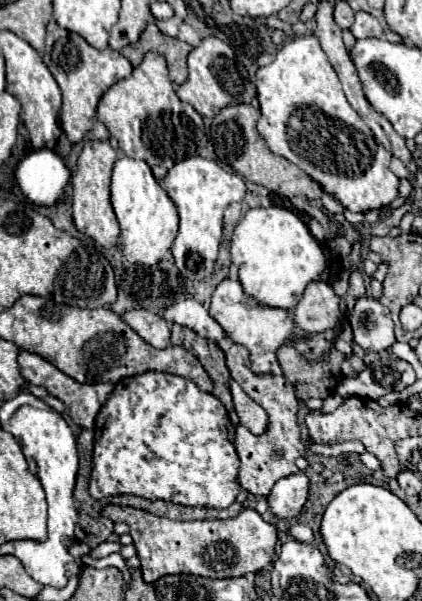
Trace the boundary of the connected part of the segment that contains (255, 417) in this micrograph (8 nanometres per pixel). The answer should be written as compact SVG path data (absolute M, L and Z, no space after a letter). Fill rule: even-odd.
M230 378L230 390L234 396L236 414L240 418L240 424L246 426L252 434L264 434L268 426L268 414L262 406L258 406L240 386Z

